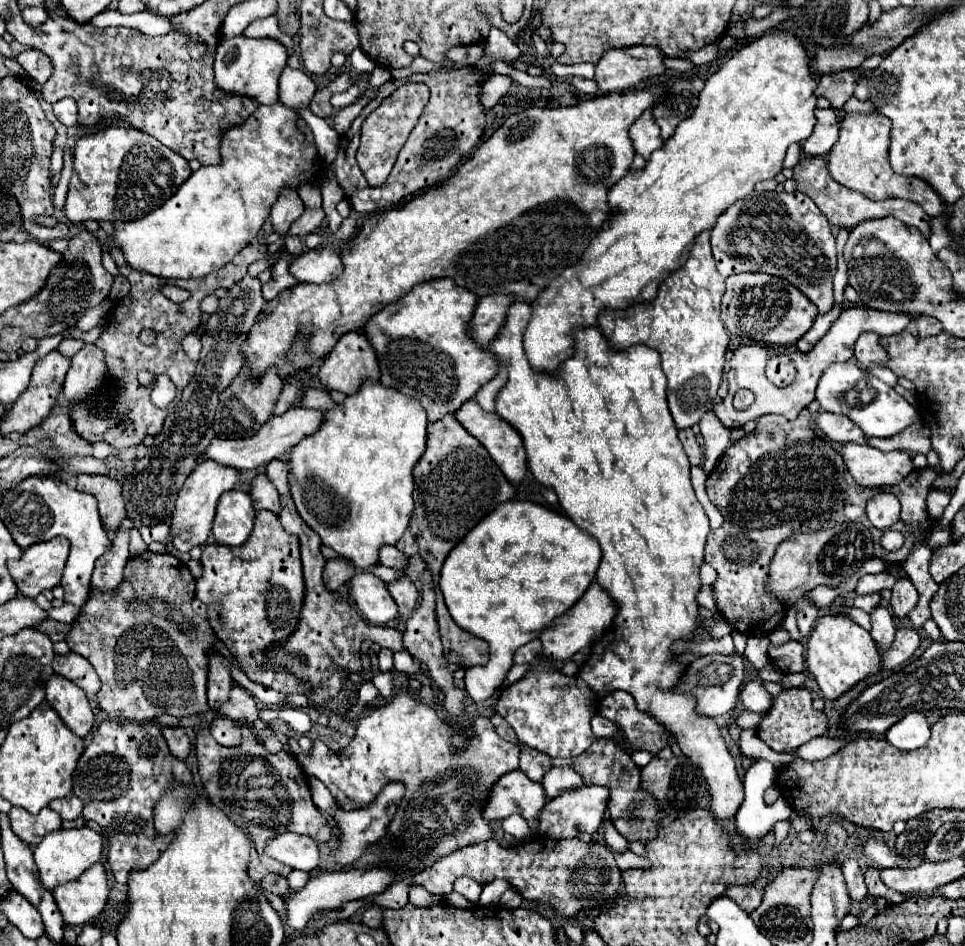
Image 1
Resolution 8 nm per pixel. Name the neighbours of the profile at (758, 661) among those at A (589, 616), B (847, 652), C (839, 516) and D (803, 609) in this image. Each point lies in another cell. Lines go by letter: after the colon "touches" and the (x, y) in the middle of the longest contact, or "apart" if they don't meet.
A: apart
B: apart
C: touches (758, 634)
D: apart

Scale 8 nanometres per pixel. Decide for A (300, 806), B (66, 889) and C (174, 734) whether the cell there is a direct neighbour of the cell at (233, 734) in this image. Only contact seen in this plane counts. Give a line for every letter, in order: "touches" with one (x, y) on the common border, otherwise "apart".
A: touches (222, 744)
B: apart
C: apart

